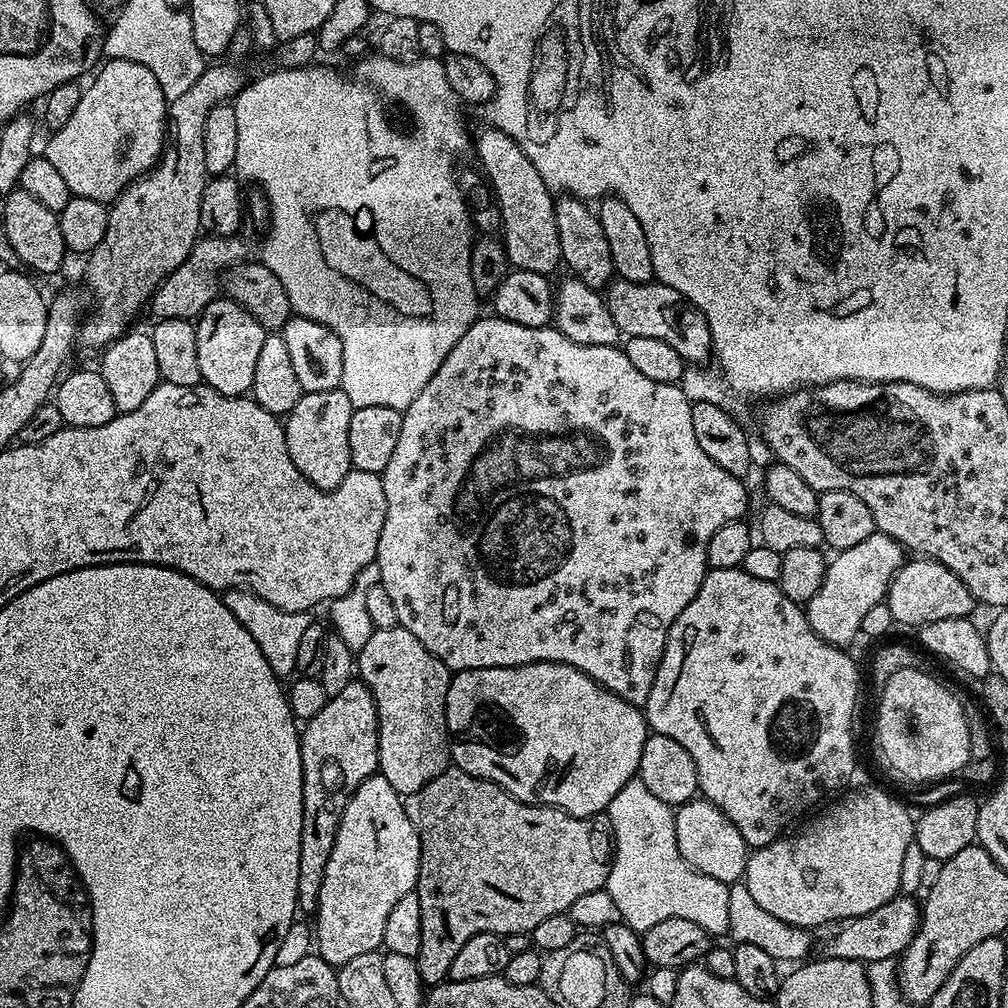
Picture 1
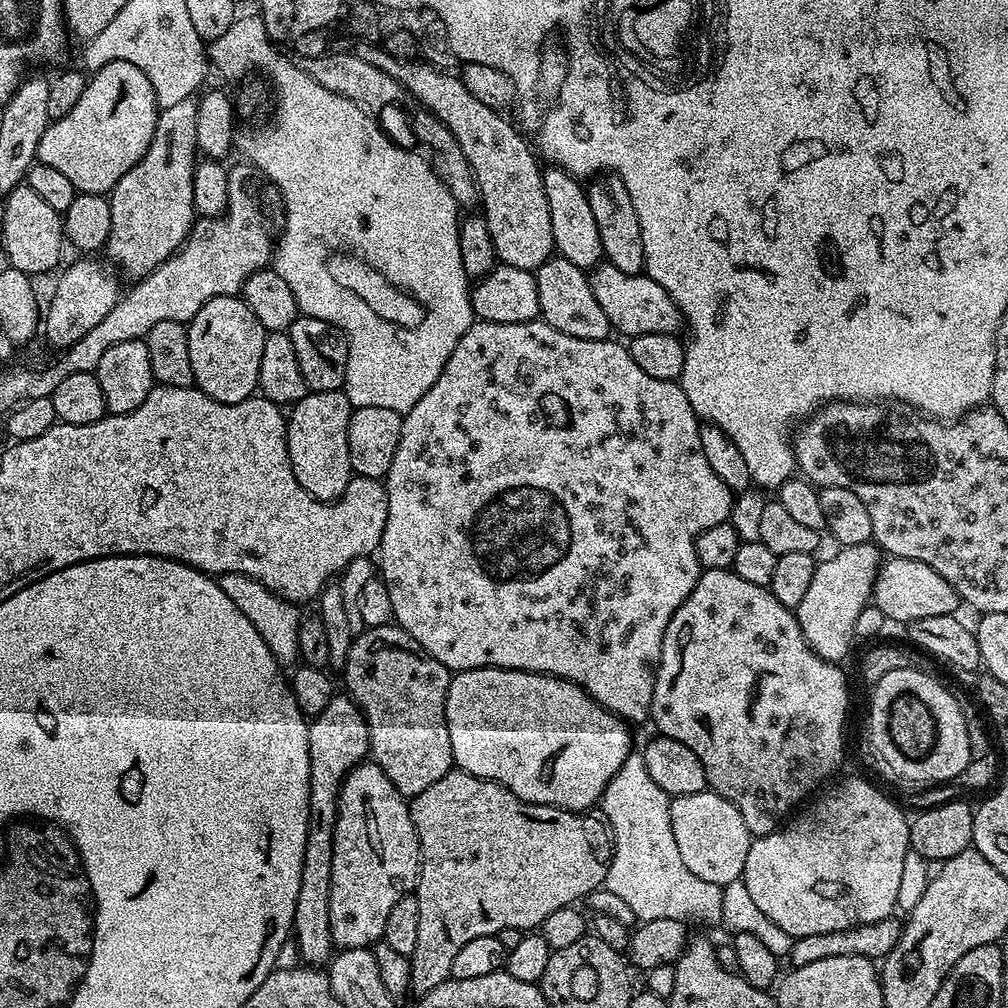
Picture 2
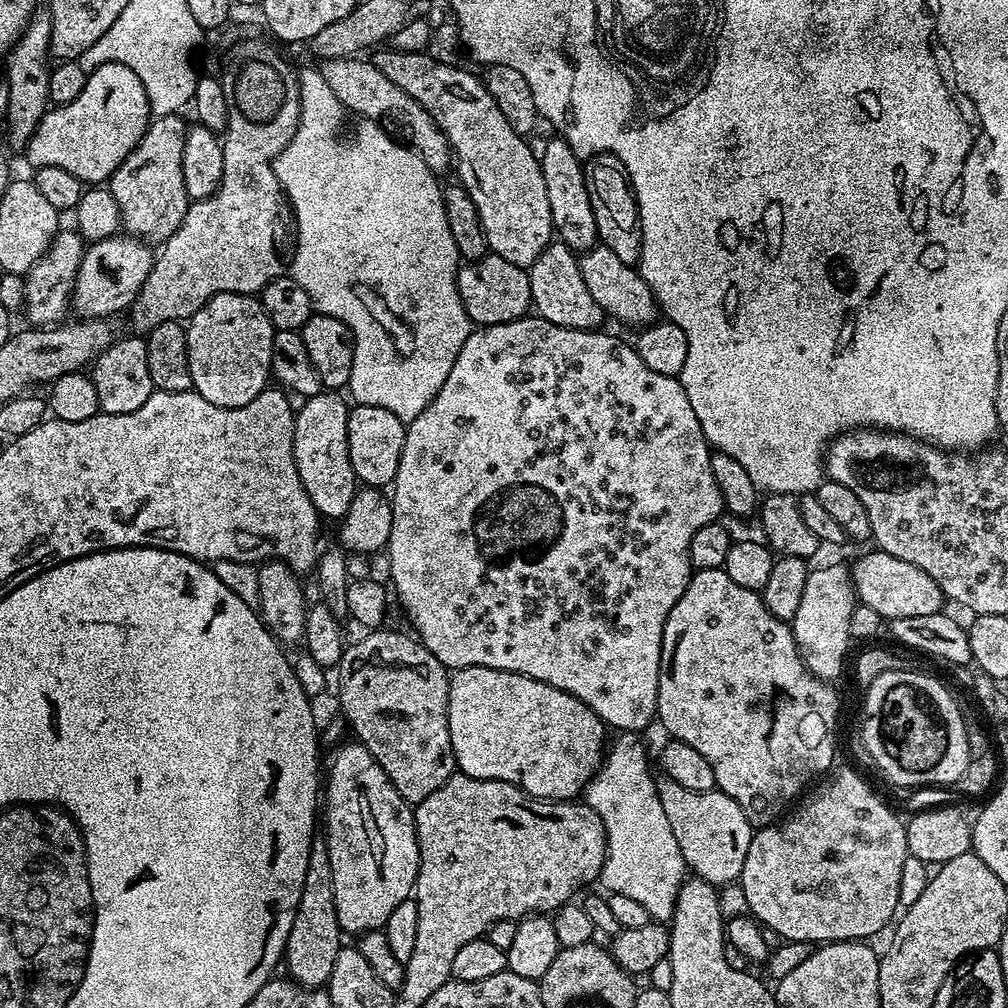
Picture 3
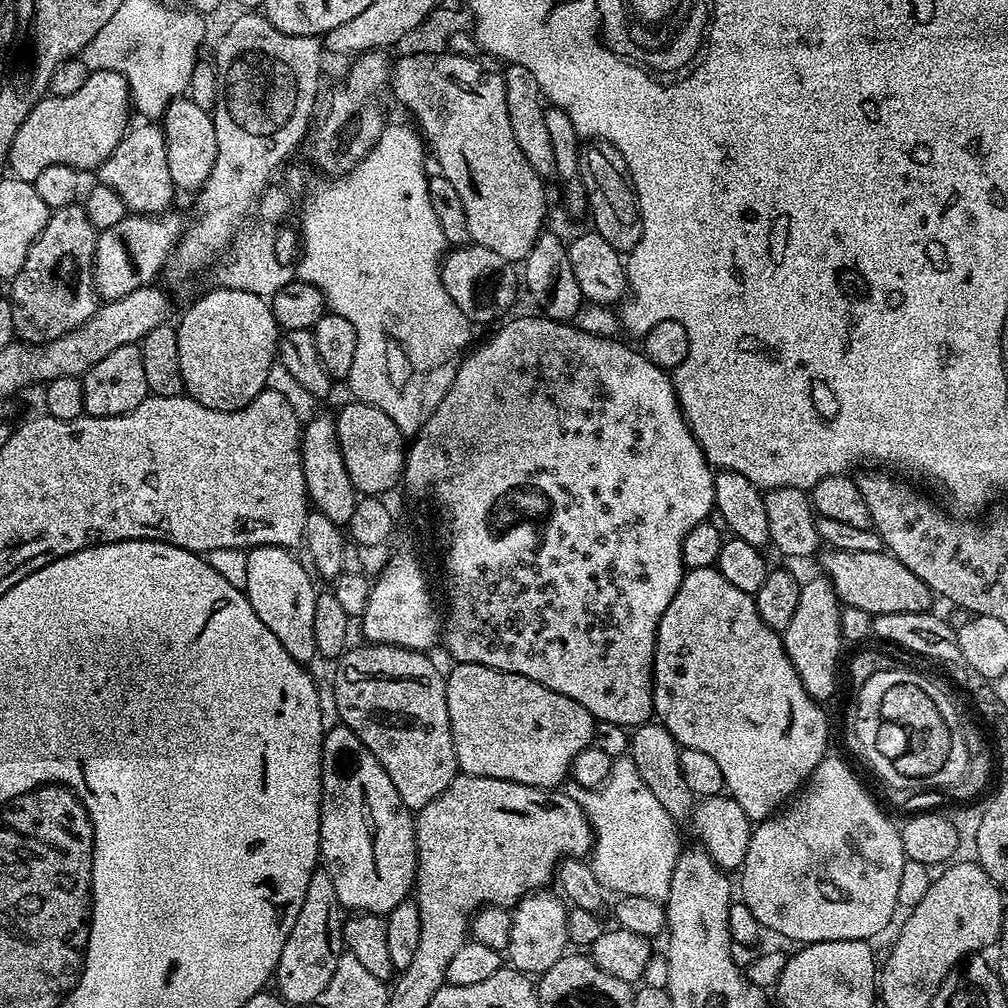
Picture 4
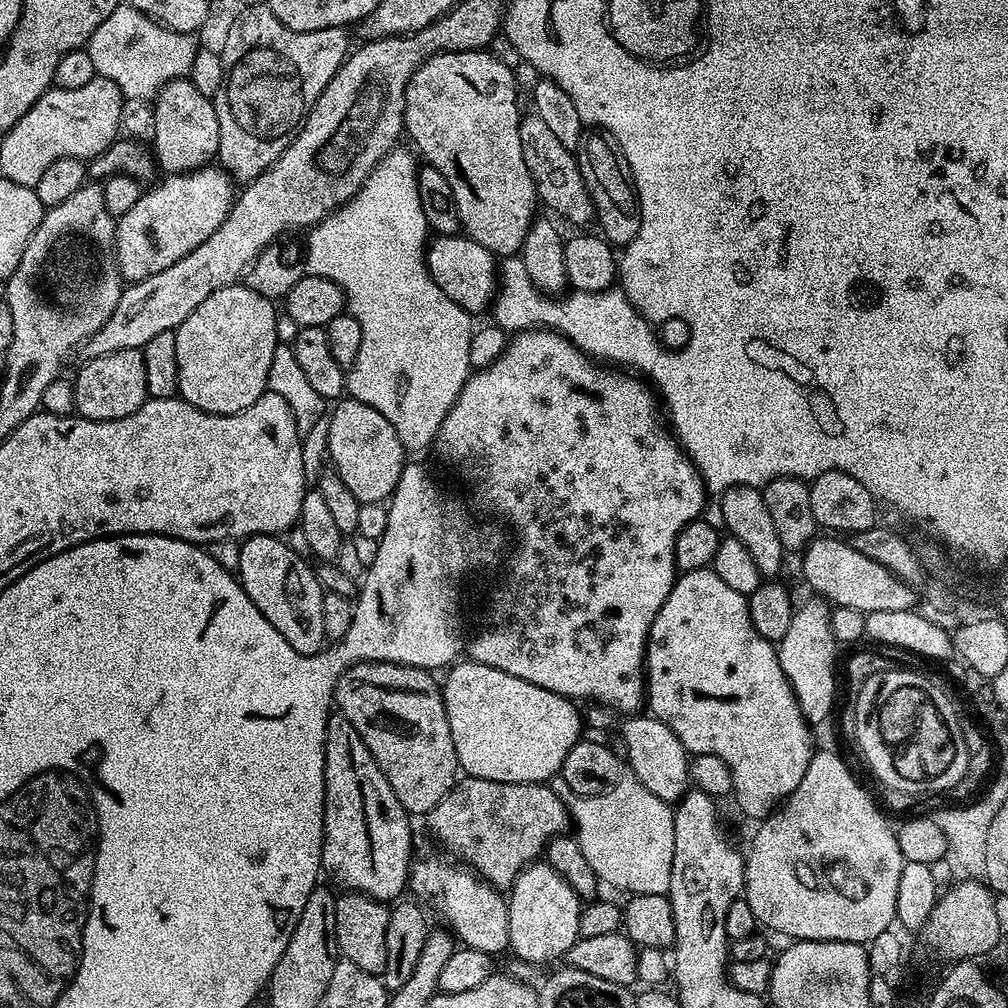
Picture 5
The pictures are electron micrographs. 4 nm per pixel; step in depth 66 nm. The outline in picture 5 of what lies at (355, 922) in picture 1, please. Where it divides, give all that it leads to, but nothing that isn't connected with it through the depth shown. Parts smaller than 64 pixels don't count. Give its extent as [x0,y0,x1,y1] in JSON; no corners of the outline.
[322,714,414,902]

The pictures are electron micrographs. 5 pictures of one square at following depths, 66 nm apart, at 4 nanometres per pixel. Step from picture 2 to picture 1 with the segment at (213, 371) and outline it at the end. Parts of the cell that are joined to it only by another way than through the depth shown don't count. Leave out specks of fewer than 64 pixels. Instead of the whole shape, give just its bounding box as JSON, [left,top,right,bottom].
[195,298,266,396]

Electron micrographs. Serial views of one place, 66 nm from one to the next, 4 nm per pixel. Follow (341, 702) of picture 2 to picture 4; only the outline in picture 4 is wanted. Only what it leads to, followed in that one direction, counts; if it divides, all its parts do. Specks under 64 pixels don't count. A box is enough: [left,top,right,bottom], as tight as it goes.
[274,870,345,1006]

